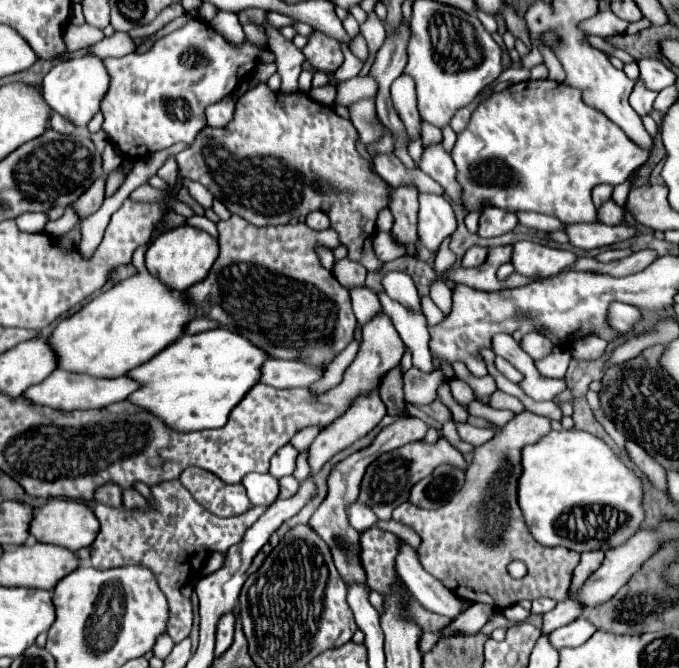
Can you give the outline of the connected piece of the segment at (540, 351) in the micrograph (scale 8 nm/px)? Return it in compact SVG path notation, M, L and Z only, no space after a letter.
M537 332L525 334L519 344L521 344L521 348L523 348L533 360L541 360L541 358L545 358L545 356L553 350L553 344L551 344L545 336L539 336Z

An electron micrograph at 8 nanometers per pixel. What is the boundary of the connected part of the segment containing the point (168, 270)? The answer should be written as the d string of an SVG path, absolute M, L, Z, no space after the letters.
M177 226L163 234L159 234L155 240L149 242L149 248L145 252L145 266L151 274L159 276L163 282L167 282L175 290L187 290L195 282L203 280L211 266L215 264L215 258L219 256L219 244L217 238L209 236L207 232L193 228L193 226Z

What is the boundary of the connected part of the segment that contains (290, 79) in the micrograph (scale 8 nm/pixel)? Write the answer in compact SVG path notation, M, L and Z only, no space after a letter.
M263 22L267 32L267 44L277 60L277 72L281 74L280 91L289 94L298 90L298 79L302 72L305 56L291 40L285 40L277 28L269 22Z

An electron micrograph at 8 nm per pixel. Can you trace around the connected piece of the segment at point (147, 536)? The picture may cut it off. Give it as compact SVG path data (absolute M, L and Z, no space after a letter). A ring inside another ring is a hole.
M167 480L163 484L151 486L151 498L147 500L147 508L127 510L113 508L105 504L95 504L93 512L101 522L101 532L91 544L91 562L97 570L117 568L123 564L143 564L151 568L159 580L163 594L169 600L169 626L167 634L173 642L181 642L189 636L193 624L193 606L191 600L181 594L181 588L187 580L197 574L211 552L229 550L229 546L237 544L245 530L267 510L269 506L249 508L245 514L219 518L205 510L191 492L179 480ZM163 522L163 526L159 524Z

